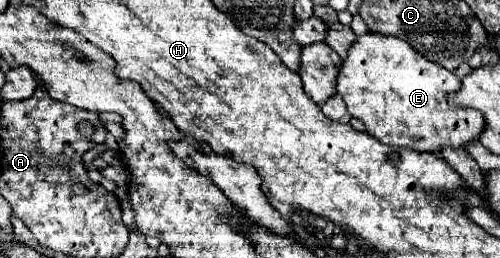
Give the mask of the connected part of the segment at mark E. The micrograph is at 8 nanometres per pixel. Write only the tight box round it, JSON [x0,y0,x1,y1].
[336,31,484,151]

